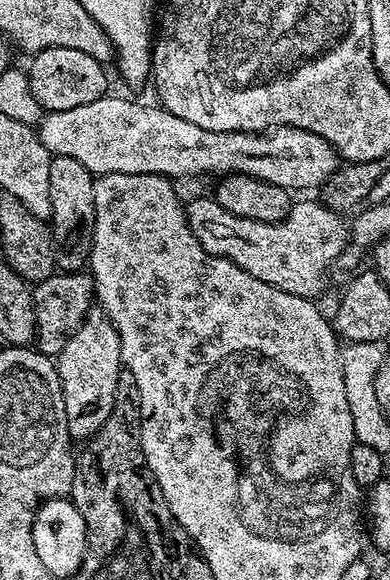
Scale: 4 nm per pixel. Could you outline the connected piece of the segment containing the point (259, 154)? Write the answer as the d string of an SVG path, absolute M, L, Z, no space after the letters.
M105 94L104 98L98 101L90 101L90 105L78 105L74 109L47 112L38 124L38 134L42 145L46 145L46 149L53 155L74 157L74 161L82 161L82 165L86 165L86 169L91 171L93 176L105 175L106 173L134 173L135 175L166 175L173 181L180 181L183 175L216 175L215 177L249 175L250 177L258 177L262 181L270 181L270 185L278 185L290 193L297 193L296 191L308 191L311 187L312 190L319 189L336 172L338 166L336 150L318 133L310 133L306 129L298 129L297 127L274 127L271 131L262 132L211 131L210 129L202 129L202 125L190 125L190 121L182 121L182 117L174 117L174 113L165 111L159 105L143 107L142 104L135 103L132 99L119 99L118 96L112 94Z

